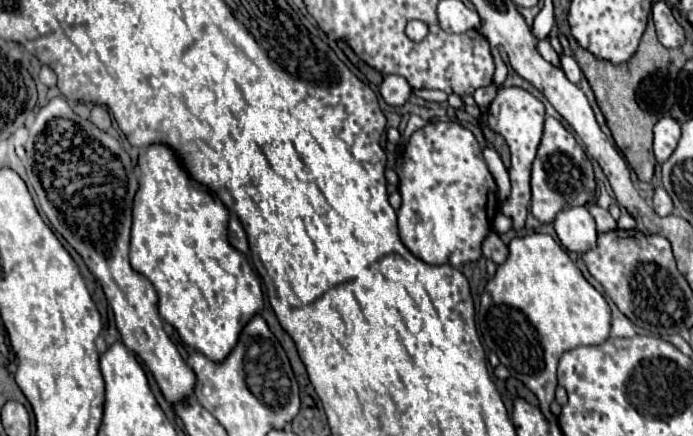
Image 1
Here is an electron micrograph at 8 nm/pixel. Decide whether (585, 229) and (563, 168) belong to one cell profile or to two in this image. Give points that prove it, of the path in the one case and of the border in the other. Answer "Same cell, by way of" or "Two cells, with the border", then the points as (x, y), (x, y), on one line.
Two cells, with the border (553, 223), (555, 221), (555, 218), (557, 217), (557, 214), (559, 214), (561, 210), (570, 210), (571, 208), (576, 208), (579, 206), (587, 206)

